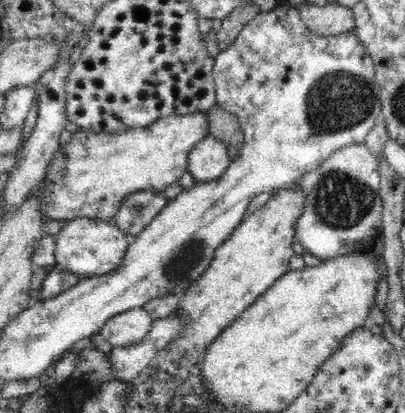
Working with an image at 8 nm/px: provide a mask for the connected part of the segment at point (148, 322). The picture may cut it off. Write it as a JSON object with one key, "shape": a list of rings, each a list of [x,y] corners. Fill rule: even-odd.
{"shape":[[[133,308],[108,319],[100,329],[100,334],[112,347],[136,344],[149,333],[154,319],[145,308]]]}

